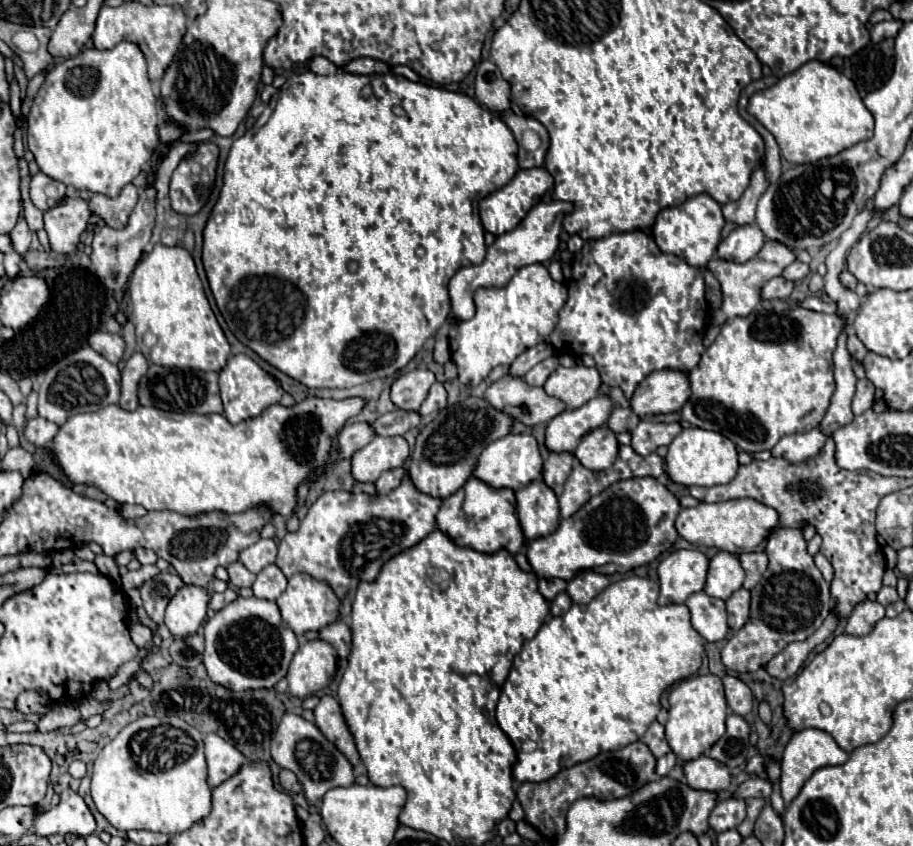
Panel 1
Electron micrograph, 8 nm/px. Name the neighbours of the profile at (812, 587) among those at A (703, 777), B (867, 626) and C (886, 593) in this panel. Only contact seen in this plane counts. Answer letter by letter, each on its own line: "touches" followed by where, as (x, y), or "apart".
A: apart
B: apart
C: apart

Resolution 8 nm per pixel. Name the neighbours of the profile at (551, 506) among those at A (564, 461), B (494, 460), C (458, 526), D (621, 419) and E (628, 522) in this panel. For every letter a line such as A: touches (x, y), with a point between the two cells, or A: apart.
A: touches (549, 486)
B: touches (528, 483)
C: touches (518, 518)
D: apart
E: touches (547, 534)

